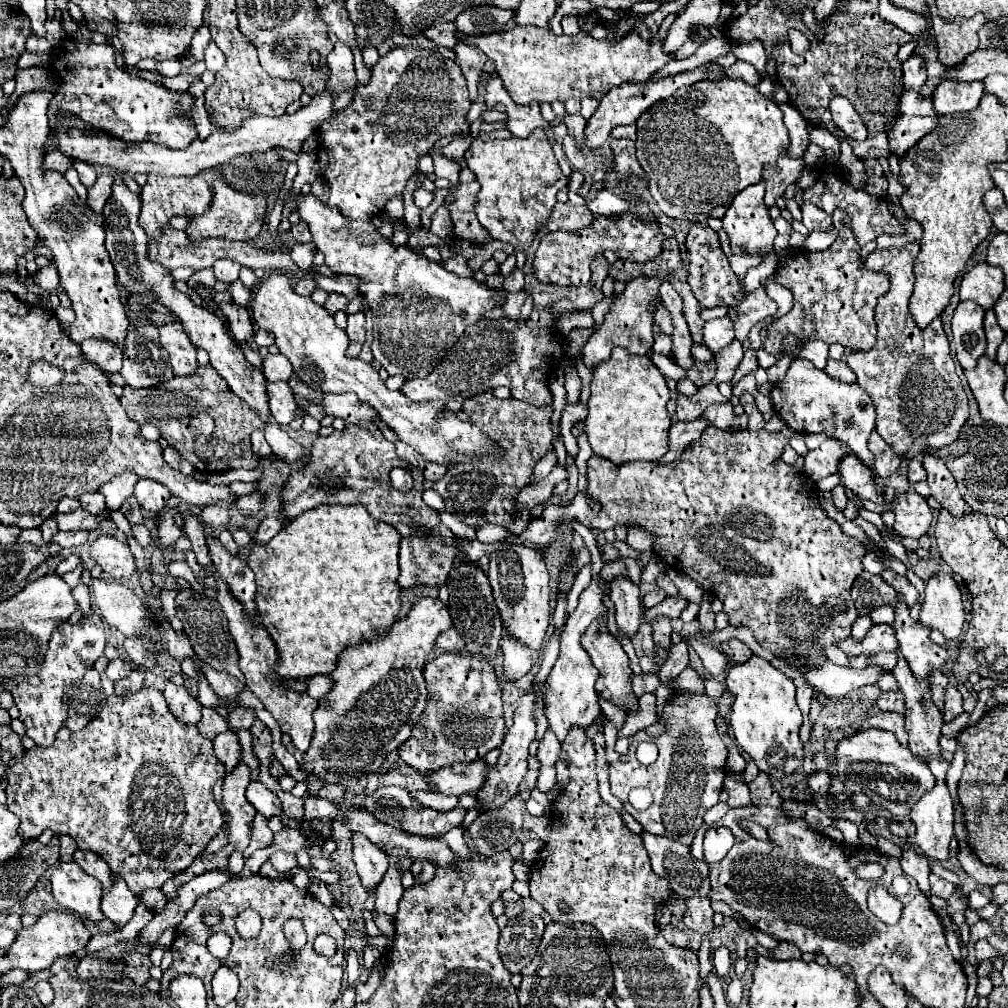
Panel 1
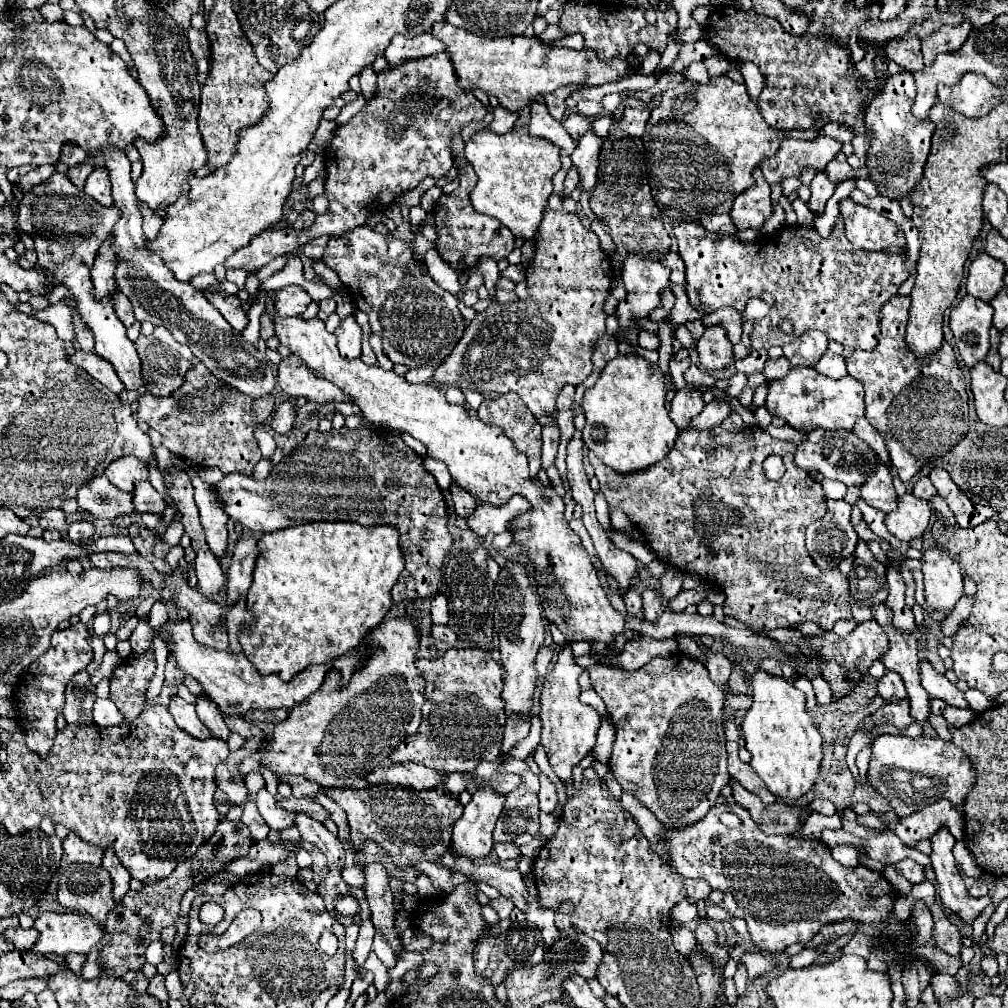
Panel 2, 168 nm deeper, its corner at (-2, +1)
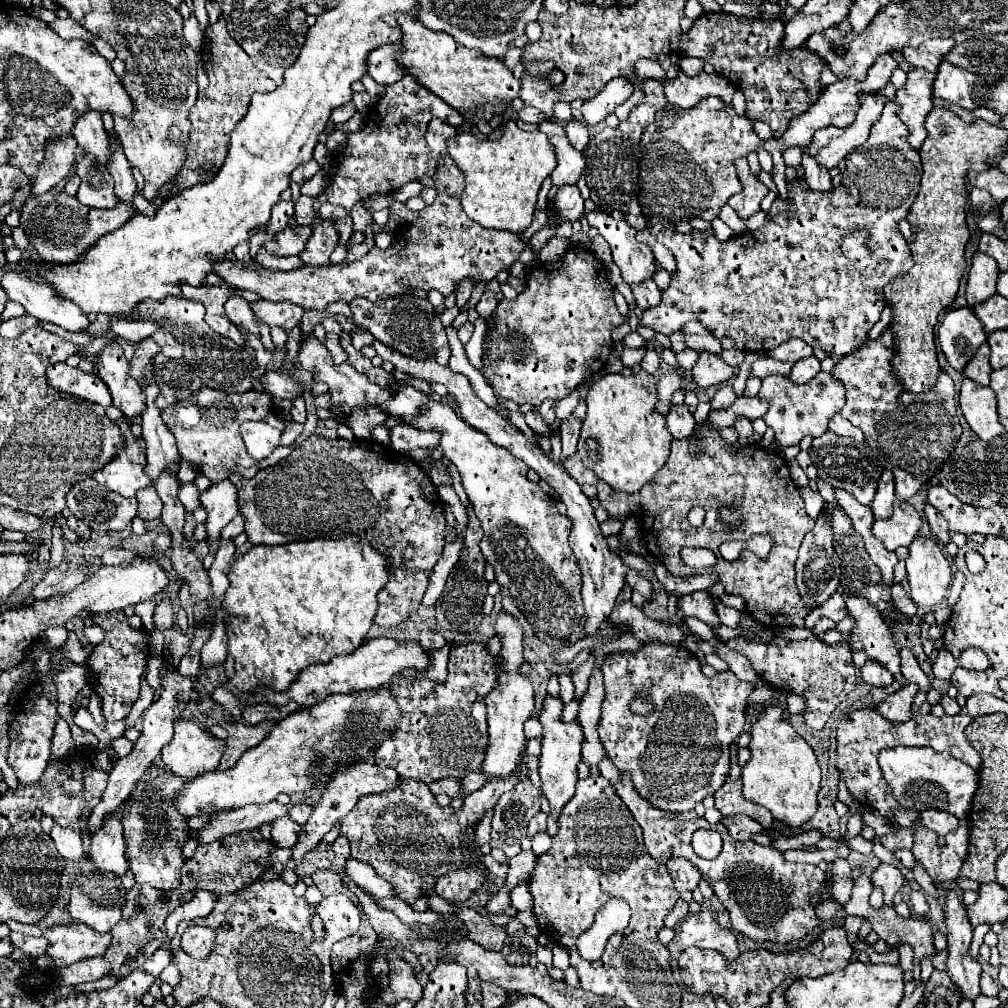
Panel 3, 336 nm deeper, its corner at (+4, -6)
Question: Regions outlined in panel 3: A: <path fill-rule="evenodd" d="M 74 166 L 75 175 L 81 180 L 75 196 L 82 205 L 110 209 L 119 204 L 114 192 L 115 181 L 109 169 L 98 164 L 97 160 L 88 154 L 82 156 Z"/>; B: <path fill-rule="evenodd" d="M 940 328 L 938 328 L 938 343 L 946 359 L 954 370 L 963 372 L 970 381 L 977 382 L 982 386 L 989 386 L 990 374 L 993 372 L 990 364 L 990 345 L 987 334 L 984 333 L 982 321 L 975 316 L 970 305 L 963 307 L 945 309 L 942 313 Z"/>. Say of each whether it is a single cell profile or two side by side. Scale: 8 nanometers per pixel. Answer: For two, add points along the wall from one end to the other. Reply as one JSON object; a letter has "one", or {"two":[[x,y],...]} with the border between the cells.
{"A":"one","B":{"two":[[986,341],[965,364],[963,371]]}}

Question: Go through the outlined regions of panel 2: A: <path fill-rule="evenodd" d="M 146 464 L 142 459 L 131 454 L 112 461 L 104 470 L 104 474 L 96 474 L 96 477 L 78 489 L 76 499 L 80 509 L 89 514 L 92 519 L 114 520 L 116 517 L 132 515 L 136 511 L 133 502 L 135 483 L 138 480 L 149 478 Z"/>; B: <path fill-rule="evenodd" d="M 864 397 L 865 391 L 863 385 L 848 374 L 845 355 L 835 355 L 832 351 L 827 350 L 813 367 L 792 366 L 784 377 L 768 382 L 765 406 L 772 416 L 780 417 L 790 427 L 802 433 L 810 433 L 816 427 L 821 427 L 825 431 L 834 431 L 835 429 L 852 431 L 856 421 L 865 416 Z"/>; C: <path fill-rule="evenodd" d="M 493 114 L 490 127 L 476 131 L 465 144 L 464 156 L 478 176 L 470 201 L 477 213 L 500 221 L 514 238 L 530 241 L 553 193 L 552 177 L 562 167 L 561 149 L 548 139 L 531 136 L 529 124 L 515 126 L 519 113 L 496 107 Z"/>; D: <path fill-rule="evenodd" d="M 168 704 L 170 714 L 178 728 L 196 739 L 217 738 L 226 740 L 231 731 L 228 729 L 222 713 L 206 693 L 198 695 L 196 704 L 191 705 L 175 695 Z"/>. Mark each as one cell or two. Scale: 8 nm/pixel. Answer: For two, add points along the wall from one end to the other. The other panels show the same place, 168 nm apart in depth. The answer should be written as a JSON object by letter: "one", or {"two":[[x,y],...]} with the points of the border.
{"A":{"two":[[104,473],[106,478],[117,488],[132,492]]},"B":{"two":[[812,367],[821,374],[831,378],[839,378],[848,374]]},"C":{"two":[[515,126],[502,134],[490,127]]},"D":{"two":[[195,705],[196,715],[213,737]]}}

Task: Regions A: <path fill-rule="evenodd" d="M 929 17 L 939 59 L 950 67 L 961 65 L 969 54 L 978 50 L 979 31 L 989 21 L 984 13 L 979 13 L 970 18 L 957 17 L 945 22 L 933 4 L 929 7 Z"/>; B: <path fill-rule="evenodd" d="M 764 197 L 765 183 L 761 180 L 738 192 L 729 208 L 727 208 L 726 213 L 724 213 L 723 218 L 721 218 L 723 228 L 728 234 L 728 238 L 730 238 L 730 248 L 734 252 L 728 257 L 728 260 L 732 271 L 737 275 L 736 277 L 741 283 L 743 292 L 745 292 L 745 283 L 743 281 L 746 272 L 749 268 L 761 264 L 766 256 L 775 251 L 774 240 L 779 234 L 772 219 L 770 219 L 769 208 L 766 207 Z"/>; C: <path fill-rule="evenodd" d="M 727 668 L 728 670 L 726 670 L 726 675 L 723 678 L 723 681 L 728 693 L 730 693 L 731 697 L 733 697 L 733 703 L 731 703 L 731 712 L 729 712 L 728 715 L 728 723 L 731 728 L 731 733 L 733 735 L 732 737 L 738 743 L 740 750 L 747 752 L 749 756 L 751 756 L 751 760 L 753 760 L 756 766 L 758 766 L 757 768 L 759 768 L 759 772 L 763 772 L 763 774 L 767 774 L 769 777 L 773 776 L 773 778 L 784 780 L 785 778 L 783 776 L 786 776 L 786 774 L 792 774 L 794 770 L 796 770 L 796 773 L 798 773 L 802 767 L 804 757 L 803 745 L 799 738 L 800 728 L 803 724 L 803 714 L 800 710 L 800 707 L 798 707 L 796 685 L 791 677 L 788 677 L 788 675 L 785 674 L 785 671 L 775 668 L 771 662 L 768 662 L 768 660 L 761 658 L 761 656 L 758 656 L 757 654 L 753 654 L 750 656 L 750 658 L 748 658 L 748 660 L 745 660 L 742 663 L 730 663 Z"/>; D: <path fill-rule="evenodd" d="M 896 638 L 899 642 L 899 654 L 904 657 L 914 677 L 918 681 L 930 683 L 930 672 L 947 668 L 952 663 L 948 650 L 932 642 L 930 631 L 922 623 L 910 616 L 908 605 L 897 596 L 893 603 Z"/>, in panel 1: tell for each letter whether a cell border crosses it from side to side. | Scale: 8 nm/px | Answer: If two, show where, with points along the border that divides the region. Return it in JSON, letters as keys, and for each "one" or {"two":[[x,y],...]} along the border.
{"A":"one","B":{"two":[[734,254],[746,253],[748,255],[760,255],[763,258]]},"C":"one","D":"one"}

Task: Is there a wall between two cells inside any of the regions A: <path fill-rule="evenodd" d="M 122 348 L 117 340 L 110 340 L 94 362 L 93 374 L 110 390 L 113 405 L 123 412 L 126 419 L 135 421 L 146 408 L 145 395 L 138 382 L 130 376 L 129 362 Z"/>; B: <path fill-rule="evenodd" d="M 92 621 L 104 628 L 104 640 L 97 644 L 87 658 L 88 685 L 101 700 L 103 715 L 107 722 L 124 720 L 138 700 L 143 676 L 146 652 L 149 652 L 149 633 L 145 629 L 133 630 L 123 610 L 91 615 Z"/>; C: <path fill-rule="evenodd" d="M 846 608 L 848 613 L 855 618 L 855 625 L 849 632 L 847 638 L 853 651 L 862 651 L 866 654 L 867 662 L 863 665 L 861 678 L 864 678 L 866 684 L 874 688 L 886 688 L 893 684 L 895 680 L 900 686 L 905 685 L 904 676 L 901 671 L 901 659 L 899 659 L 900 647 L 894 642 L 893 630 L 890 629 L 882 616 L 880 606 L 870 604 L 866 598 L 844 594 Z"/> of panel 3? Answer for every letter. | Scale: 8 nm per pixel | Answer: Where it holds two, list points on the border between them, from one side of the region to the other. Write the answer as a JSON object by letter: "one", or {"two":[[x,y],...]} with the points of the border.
{"A":"one","B":"one","C":{"two":[[867,661],[876,661],[895,679]]}}

